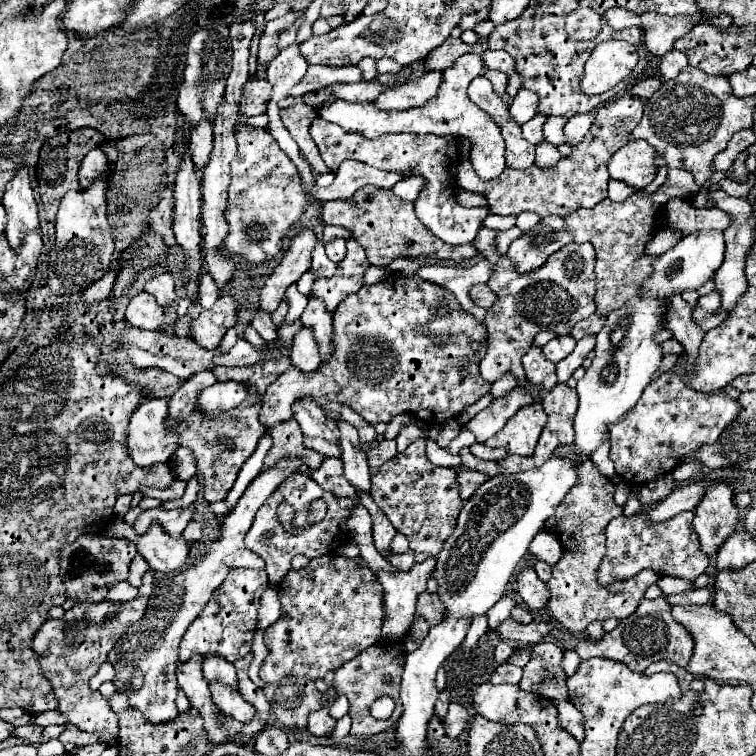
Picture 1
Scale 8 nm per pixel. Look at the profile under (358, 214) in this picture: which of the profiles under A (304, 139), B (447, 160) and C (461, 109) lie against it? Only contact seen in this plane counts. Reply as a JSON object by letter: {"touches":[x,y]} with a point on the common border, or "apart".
{"A":"apart","B":{"touches":[434,233]},"C":"apart"}

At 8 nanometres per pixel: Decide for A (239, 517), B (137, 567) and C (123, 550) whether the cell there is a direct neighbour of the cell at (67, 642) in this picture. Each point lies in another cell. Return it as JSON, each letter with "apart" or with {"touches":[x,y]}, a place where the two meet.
{"A":{"touches":[133,623]},"B":{"touches":[142,578]},"C":{"touches":[92,601]}}

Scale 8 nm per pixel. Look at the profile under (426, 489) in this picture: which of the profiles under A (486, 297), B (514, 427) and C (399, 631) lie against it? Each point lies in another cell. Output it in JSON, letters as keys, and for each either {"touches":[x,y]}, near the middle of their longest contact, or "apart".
{"A":"apart","B":"apart","C":{"touches":[424,560]}}

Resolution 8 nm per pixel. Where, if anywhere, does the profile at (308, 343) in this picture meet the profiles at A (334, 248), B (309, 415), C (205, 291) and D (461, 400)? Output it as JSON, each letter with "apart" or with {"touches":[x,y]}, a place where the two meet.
{"A":"apart","B":"apart","C":"apart","D":{"touches":[306,372]}}

